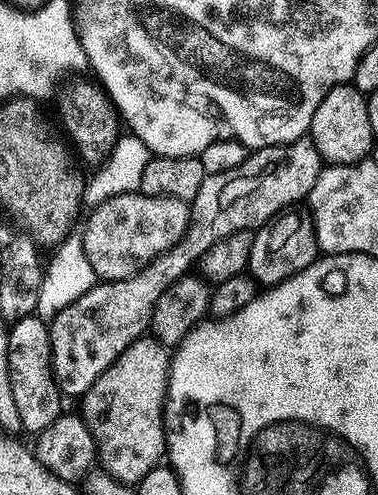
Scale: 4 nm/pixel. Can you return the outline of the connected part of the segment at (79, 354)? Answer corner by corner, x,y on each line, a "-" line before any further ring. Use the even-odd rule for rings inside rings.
306,137
296,139
290,143
280,143
274,147
258,147
243,161
243,165
238,165
235,169
227,169
227,173
215,173
214,175
206,175
203,185
199,185
199,193
195,193
193,202
189,204
189,224
183,233
183,237
171,249
167,249
155,261
151,261
144,269
137,272
136,275
127,277
126,279
114,279
112,281
97,281
89,291
83,293
78,300
67,305
61,312
57,313
48,324
49,328
49,366
53,368
53,382
56,390
61,390
62,396
77,395
76,397
84,397
87,389
91,389
91,385
95,385
95,381
99,381
99,377
110,365
119,357
119,353
123,353
123,349
127,349
127,345
131,345
135,340
142,338
150,330
153,322
153,310
159,301
159,297
163,297
163,293
167,293
167,289
171,289
171,285
175,285
175,281
179,281
183,276
190,274
194,270
195,264
200,260
203,253
207,253
207,249
211,249
211,245
215,245
215,241
223,241
223,237
231,237
231,233
239,233
240,231
253,231
258,227
262,227
268,219
274,219
282,211
292,208
293,203
297,203
308,196
309,191
315,185
315,181
320,177
323,170
323,160
321,155
315,149
313,140

